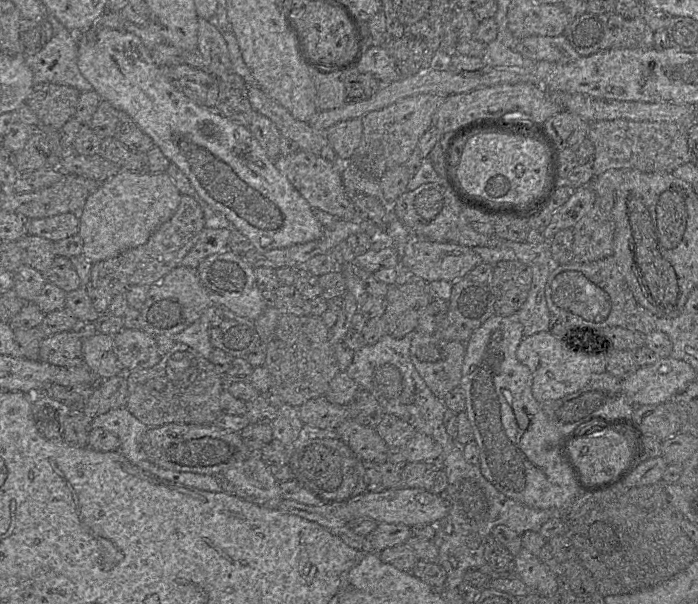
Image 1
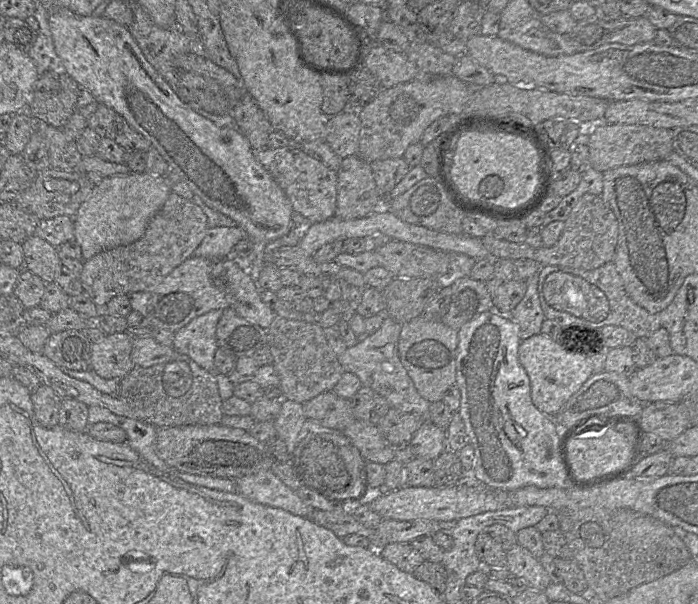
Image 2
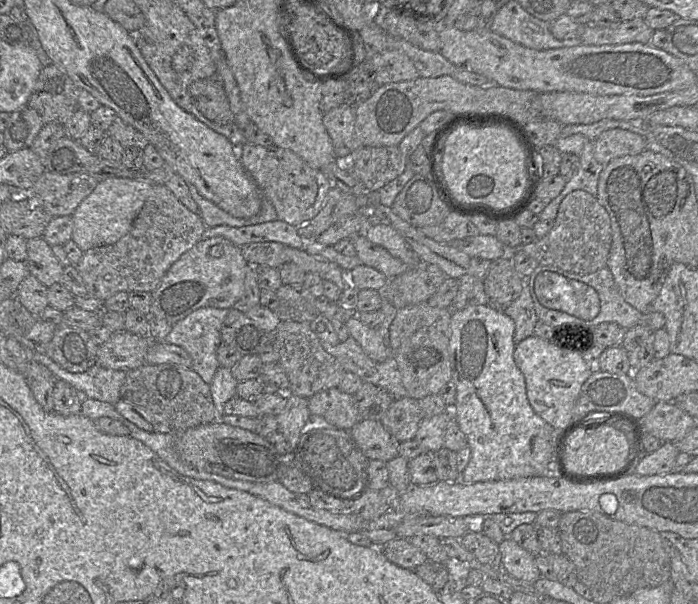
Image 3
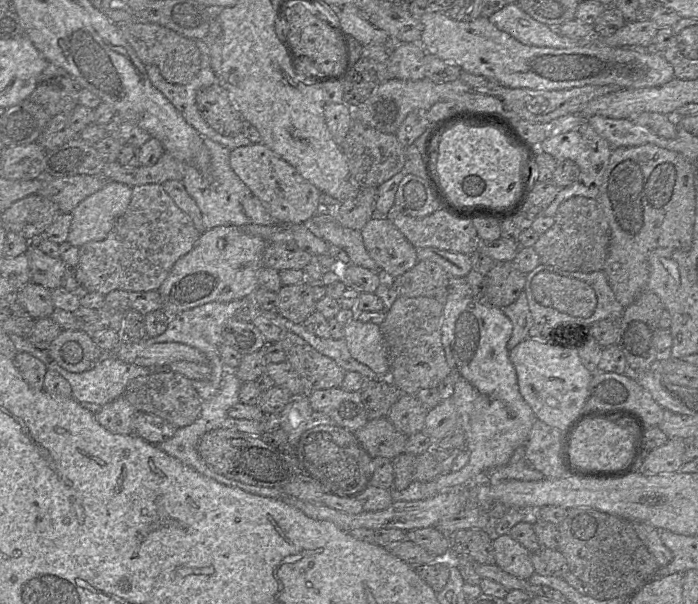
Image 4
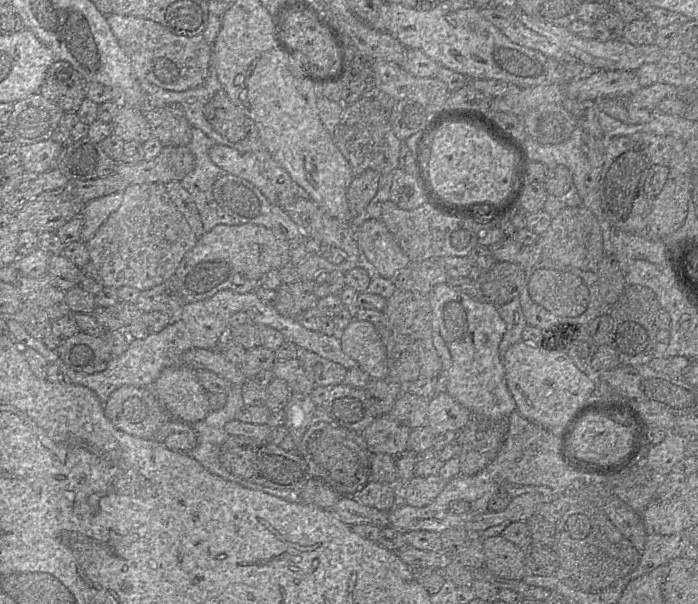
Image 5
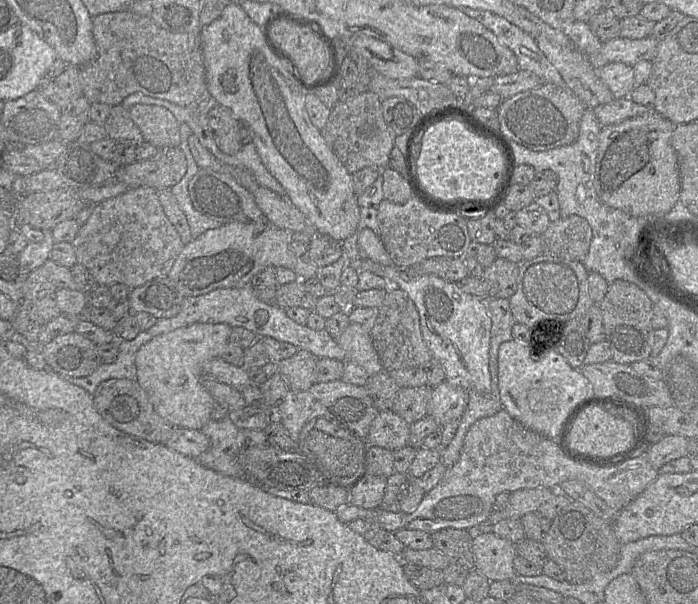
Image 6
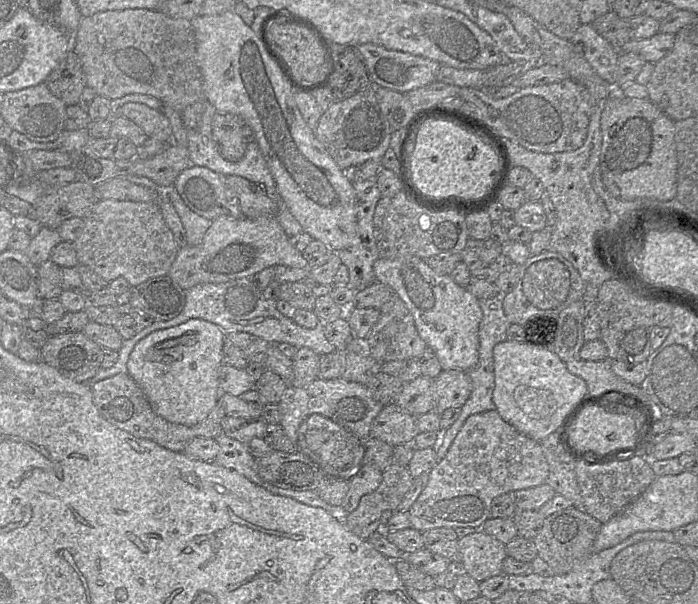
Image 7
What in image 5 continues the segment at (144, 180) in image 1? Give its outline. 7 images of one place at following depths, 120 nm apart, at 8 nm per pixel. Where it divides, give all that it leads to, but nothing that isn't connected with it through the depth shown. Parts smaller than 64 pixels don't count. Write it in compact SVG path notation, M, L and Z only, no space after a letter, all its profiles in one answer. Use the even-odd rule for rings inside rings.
M116 192L93 199L81 205L79 217L82 219L80 241L86 243L97 232L111 213L116 211L123 199L122 192Z

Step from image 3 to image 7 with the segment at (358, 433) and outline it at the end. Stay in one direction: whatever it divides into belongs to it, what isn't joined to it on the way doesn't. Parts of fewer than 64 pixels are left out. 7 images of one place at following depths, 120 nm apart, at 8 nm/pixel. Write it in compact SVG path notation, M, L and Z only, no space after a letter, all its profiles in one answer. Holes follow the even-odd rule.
M391 403L383 407L374 419L370 436L392 447L409 444L420 433L417 417L403 410L398 404Z

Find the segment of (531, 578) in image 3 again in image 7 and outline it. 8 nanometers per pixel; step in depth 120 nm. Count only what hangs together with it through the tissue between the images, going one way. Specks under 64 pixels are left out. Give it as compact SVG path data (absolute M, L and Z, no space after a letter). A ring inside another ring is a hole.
M479 530L458 541L461 552L459 571L478 582L502 573L502 563L508 556L505 545Z

